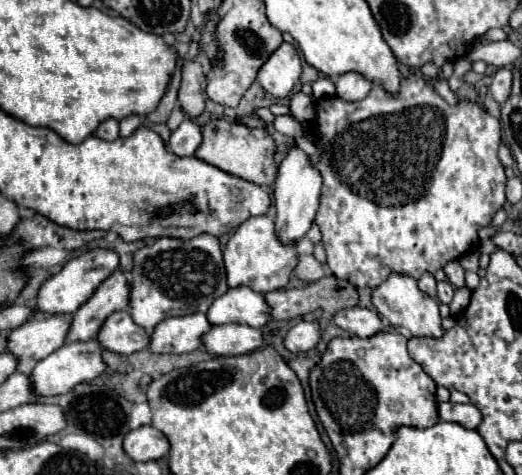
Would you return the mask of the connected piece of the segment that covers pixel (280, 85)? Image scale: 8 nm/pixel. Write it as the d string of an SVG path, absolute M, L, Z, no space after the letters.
M283 43L261 67L257 81L273 97L285 99L293 93L295 85L299 83L299 77L301 77L301 59L293 45Z

